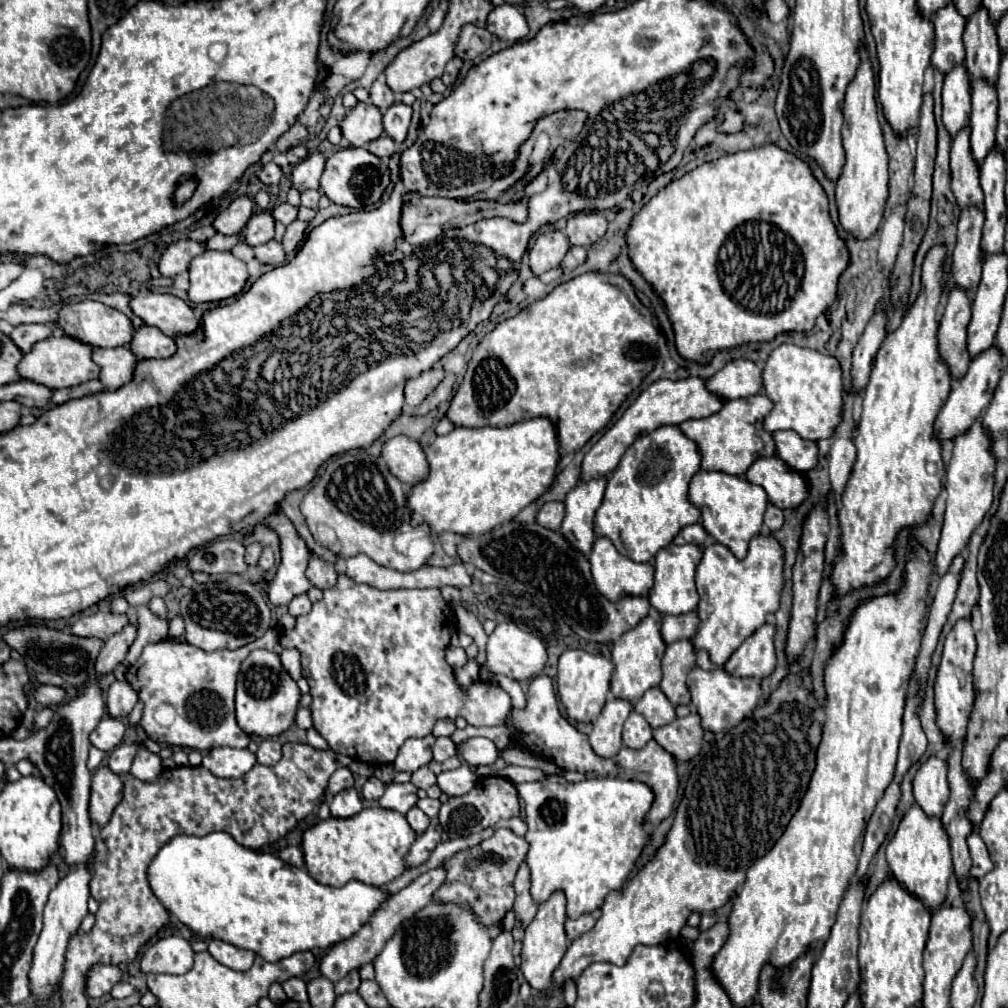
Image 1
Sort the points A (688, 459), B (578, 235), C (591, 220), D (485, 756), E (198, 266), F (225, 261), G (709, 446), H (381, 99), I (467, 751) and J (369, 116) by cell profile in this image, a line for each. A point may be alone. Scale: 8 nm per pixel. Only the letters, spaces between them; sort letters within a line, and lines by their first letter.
A
B C
D I
E F
G
H
J

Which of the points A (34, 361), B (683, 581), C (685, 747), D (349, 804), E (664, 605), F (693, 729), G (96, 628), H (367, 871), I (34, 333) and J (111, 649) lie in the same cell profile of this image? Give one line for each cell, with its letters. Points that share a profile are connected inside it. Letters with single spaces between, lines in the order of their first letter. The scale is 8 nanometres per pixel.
A
B E
C F
D
G
H
I
J

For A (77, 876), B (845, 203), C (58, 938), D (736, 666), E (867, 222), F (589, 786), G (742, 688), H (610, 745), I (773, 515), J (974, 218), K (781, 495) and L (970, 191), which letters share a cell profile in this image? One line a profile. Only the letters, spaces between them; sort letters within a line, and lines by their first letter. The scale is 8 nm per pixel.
A C
B E
D
F
G
H
I
J
K
L

